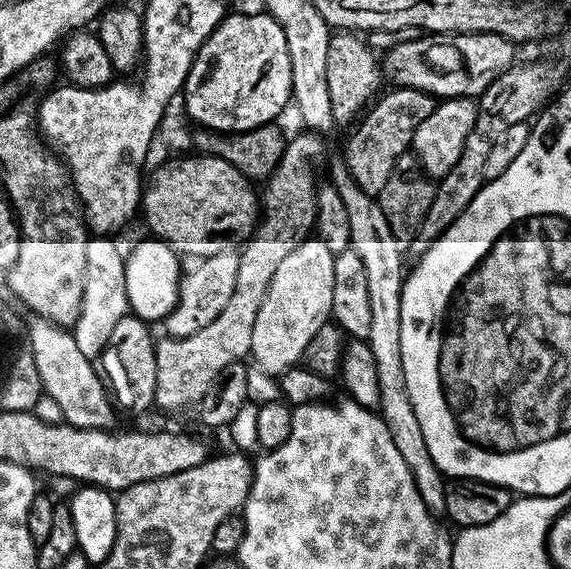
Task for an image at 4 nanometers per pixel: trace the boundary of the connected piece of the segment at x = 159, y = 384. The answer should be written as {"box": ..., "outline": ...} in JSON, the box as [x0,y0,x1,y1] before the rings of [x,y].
{"box":[153,130,325,412],"outline":[[[312,130],[302,131],[302,136],[297,136],[288,141],[285,153],[277,169],[264,181],[265,196],[263,192],[263,215],[258,221],[257,227],[248,240],[244,241],[238,256],[240,258],[239,275],[236,276],[235,294],[227,306],[223,306],[223,314],[211,322],[211,326],[203,326],[199,334],[191,334],[187,338],[175,338],[174,336],[162,335],[155,343],[155,394],[153,399],[156,407],[161,407],[165,412],[177,412],[188,404],[200,405],[201,399],[207,394],[211,382],[219,378],[227,366],[242,363],[249,356],[251,350],[251,333],[255,326],[255,318],[259,314],[259,305],[267,295],[267,289],[271,284],[272,275],[276,268],[283,262],[295,246],[308,239],[314,231],[317,218],[317,189],[319,180],[313,177],[313,160],[317,160],[324,150],[325,144],[320,135]]]}

